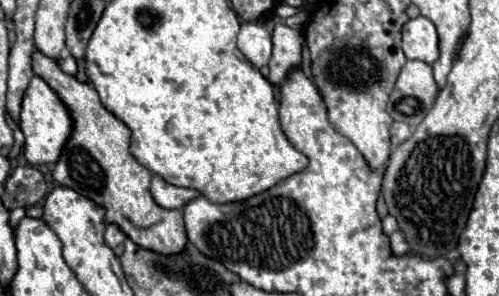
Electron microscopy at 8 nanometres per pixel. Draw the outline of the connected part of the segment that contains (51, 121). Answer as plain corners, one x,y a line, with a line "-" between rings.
33,76
21,102
21,116
19,116
19,126
25,134
25,144
23,144
23,154
29,164
49,164
57,162
63,144
67,142
67,136
71,134
71,118
59,96
47,86
45,80
39,76

